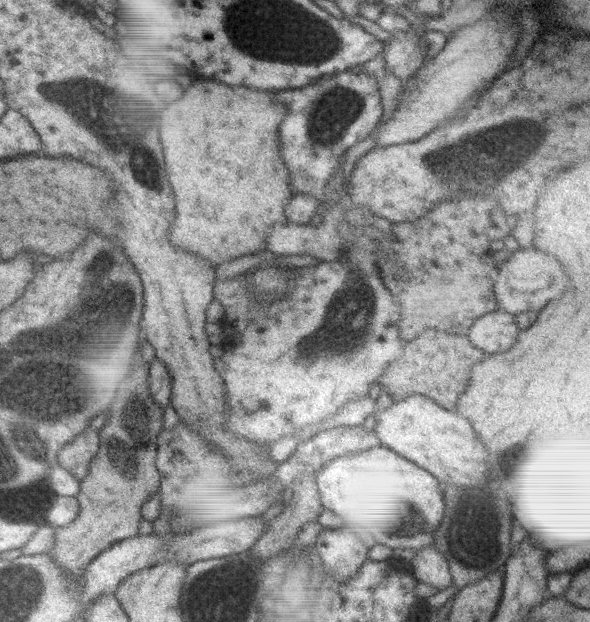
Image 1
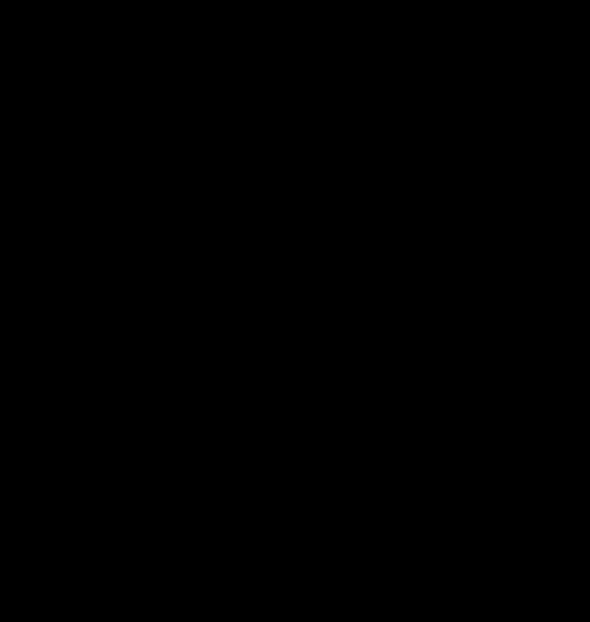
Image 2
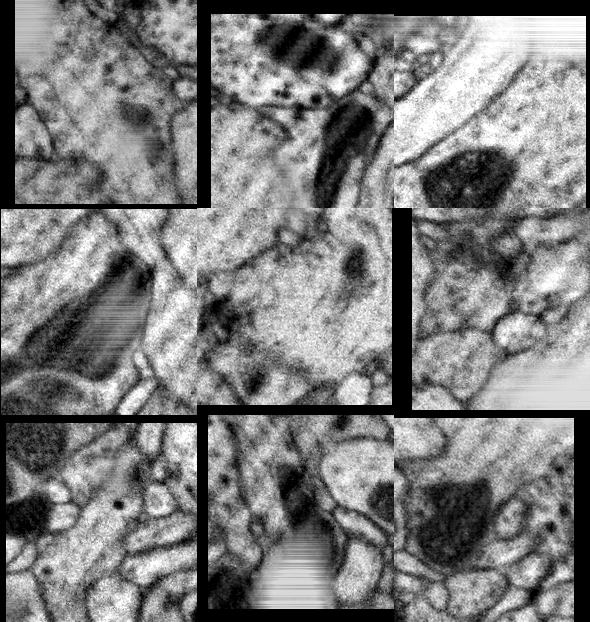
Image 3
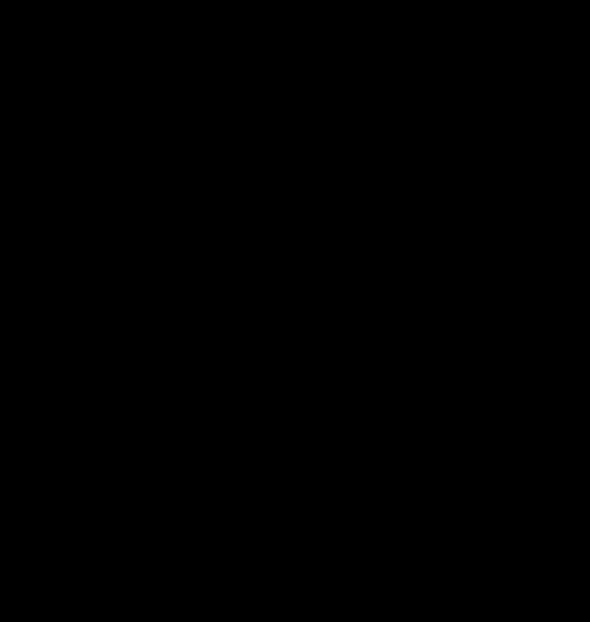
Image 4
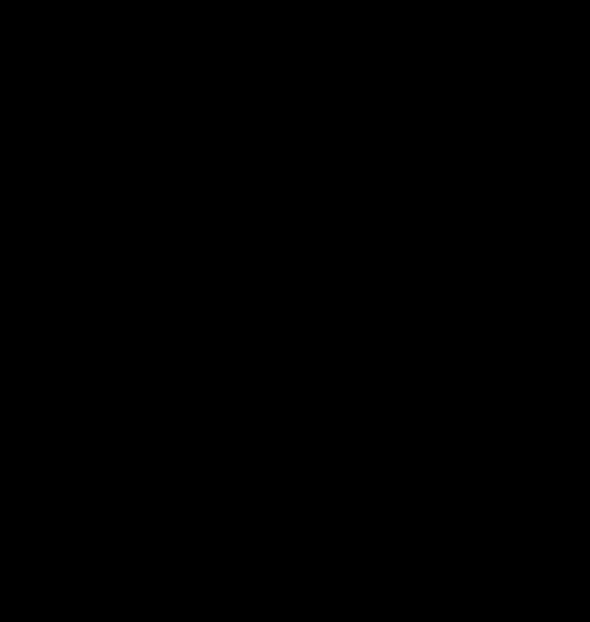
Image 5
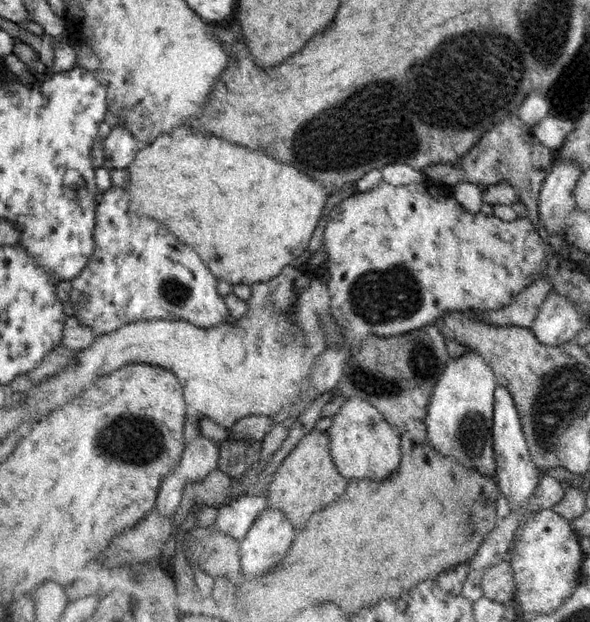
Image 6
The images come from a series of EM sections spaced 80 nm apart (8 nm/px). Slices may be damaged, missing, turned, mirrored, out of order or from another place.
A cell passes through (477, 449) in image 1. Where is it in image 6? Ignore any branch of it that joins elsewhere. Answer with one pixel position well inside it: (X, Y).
(363, 444)

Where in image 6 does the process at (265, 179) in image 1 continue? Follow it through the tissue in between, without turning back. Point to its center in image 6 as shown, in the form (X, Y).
(248, 216)

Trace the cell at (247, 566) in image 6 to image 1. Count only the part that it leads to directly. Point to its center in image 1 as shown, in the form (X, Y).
(494, 334)

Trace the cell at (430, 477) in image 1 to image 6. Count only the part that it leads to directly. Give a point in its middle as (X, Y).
(459, 419)

